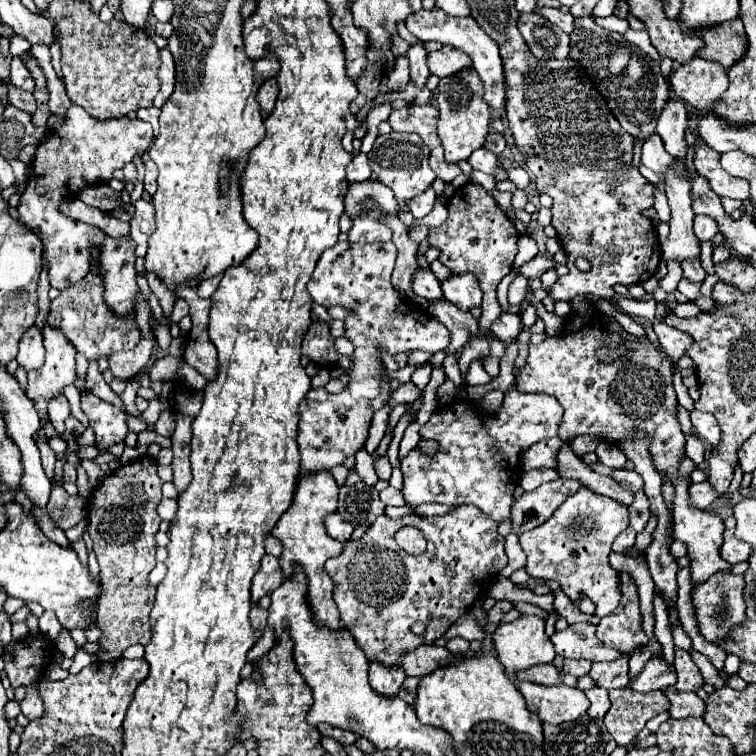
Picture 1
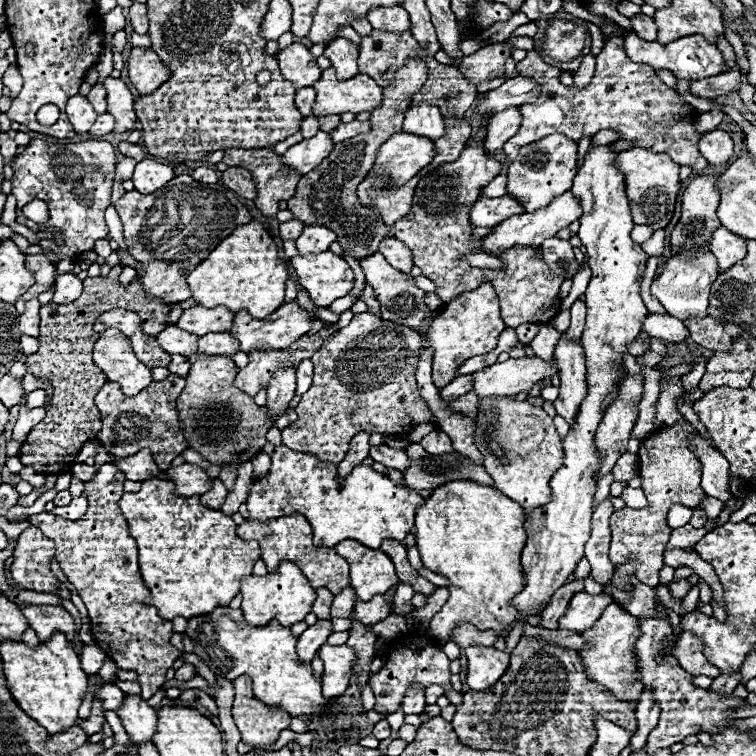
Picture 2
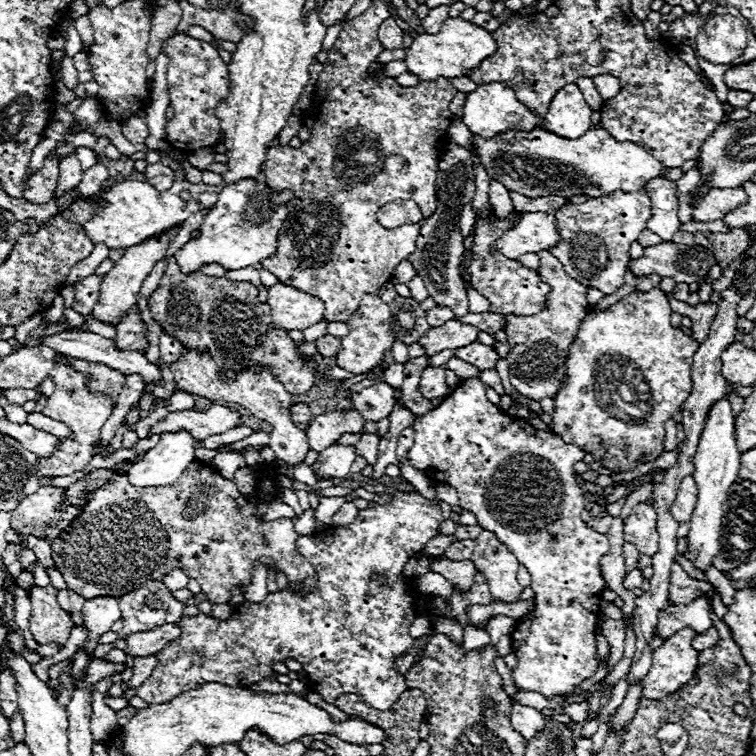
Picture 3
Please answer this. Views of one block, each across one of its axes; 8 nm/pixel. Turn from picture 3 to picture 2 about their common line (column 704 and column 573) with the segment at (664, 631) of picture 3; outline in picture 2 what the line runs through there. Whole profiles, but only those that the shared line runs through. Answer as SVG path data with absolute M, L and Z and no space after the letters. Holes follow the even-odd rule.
M576 592L568 614L560 620L560 630L574 630L584 632L596 624L596 620L602 616L604 608L612 604L614 598L608 594L588 594L588 592Z

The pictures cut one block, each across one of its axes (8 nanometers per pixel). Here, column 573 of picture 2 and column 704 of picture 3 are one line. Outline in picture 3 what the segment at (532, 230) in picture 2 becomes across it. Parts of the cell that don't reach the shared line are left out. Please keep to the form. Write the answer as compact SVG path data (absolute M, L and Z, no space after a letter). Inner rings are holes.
M712 188L700 198L700 202L696 202L692 220L696 220L696 222L722 220L730 210L738 208L746 200L748 200L748 196L742 188L724 188L724 190Z

